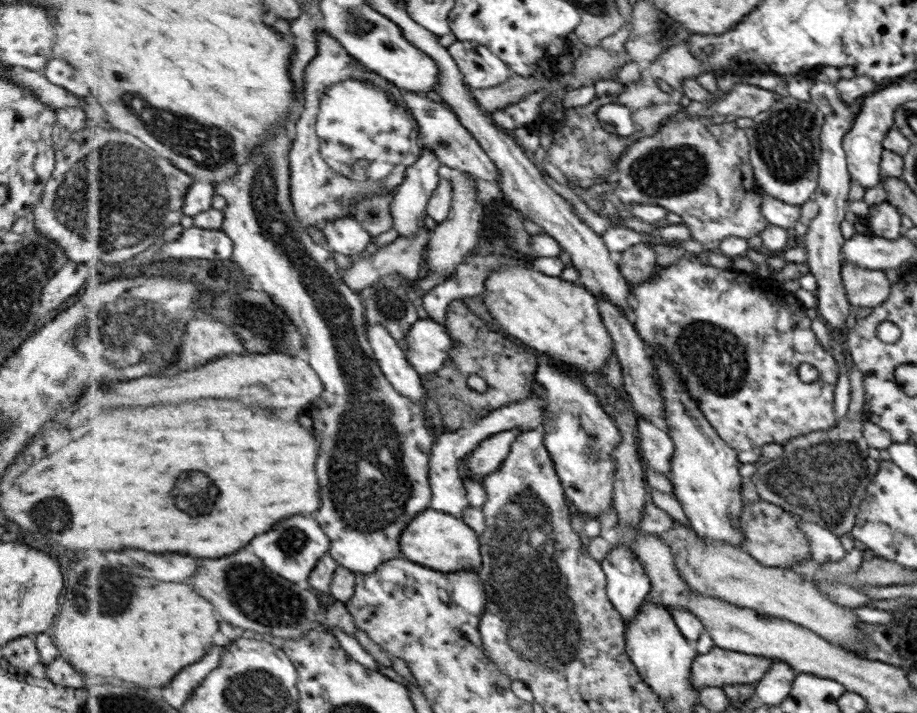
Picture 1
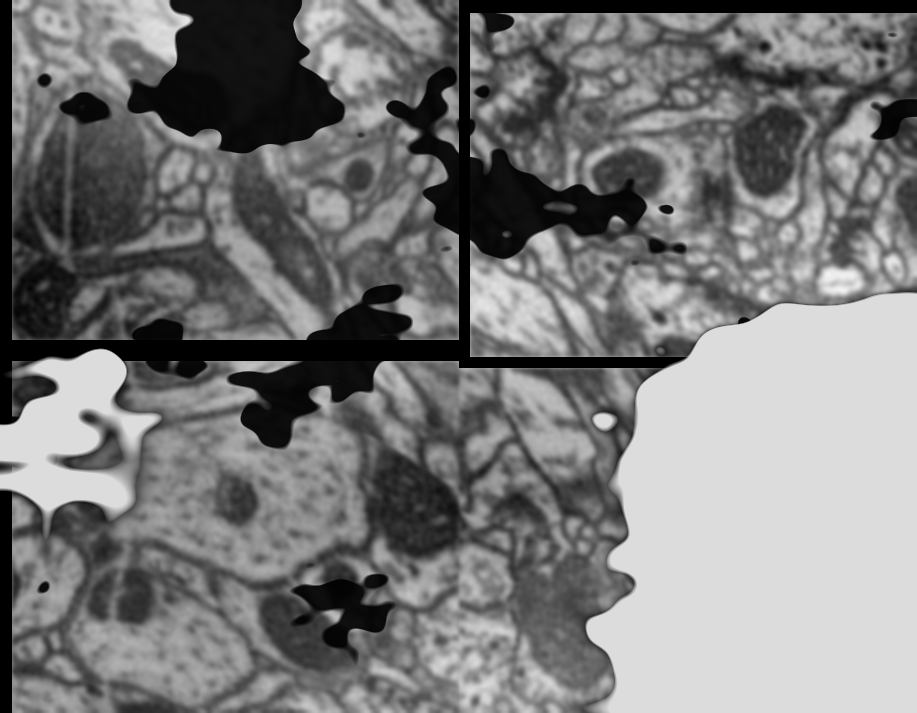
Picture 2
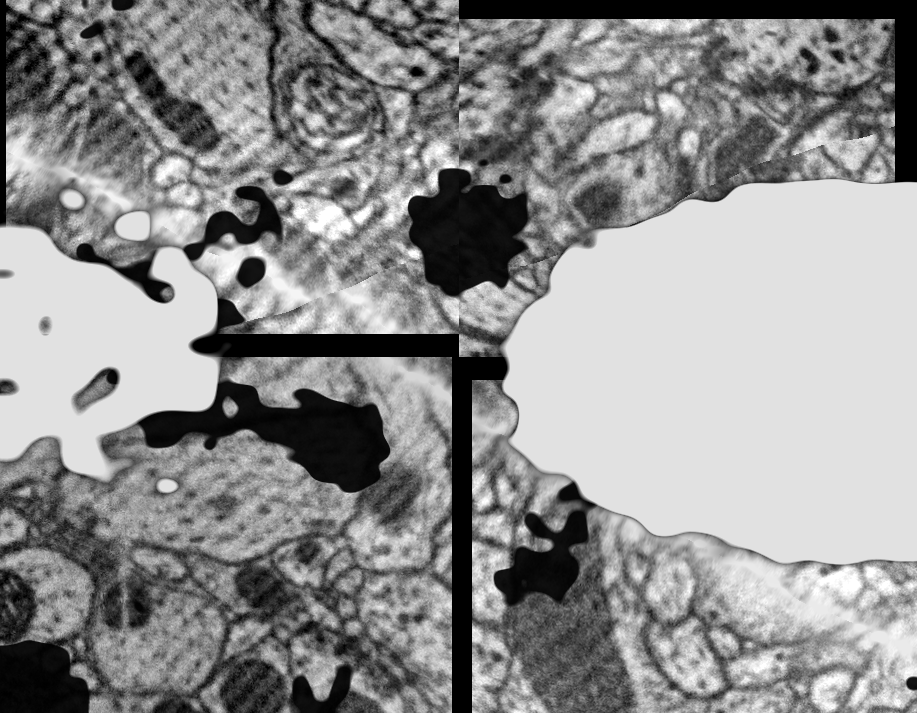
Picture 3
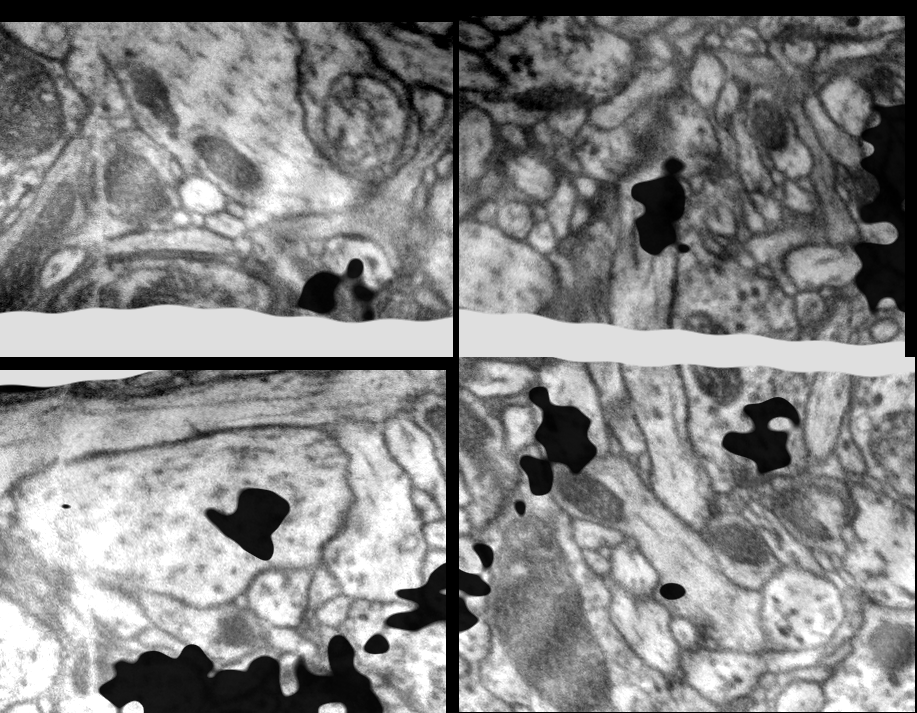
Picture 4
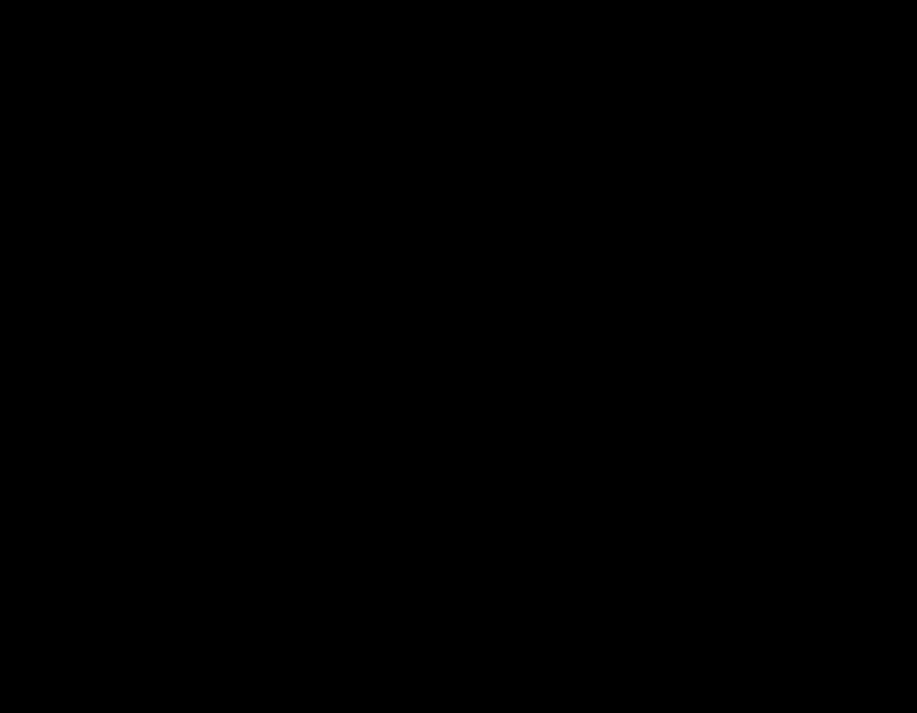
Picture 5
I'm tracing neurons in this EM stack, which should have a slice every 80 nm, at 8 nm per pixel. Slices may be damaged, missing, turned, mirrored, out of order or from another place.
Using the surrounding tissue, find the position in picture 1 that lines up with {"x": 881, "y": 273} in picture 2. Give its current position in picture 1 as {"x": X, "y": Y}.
{"x": 903, "y": 247}

